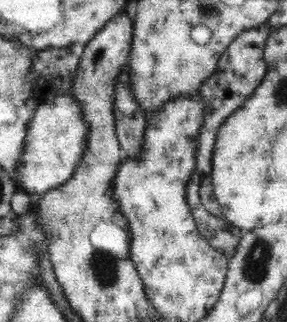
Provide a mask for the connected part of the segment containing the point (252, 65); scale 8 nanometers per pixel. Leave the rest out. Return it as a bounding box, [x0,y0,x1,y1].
[196,23,270,176]

